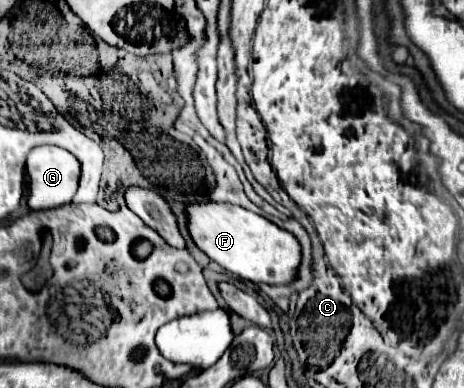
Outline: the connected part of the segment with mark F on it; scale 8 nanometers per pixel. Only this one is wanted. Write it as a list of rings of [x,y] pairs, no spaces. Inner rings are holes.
[[[191,204],[187,208],[189,234],[195,244],[227,272],[255,284],[291,284],[301,264],[299,240],[267,218],[231,204]]]

